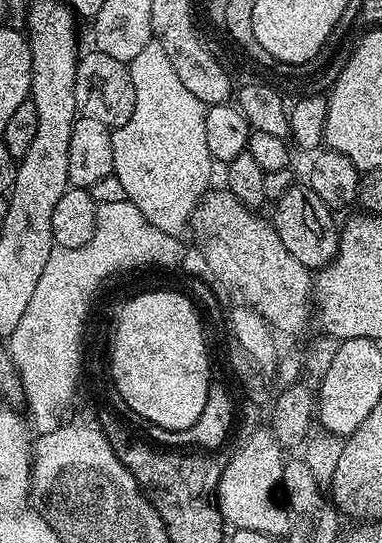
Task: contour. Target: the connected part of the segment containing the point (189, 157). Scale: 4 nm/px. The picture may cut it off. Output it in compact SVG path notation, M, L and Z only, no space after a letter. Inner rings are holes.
M151 41L129 62L132 83L136 91L136 107L131 120L123 127L112 131L113 175L124 185L124 193L144 217L156 229L169 235L184 236L192 227L194 210L206 194L210 183L210 170L216 167L208 153L208 141L204 138L204 121L207 104L201 103L188 88L176 77L176 69L172 69L172 61L168 61L168 53L164 53L164 45Z

